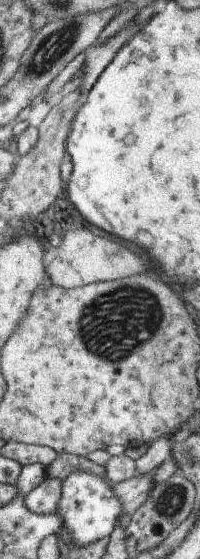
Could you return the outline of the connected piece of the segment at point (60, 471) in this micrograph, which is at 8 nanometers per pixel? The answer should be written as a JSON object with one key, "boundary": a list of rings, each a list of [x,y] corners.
{"boundary":[[[61,453],[44,467],[45,478],[57,479],[60,484],[62,480],[65,480],[71,473],[83,471],[99,478],[106,480],[105,467],[97,465],[92,461],[89,461],[86,457],[80,457],[77,455],[70,455],[69,453]]]}

